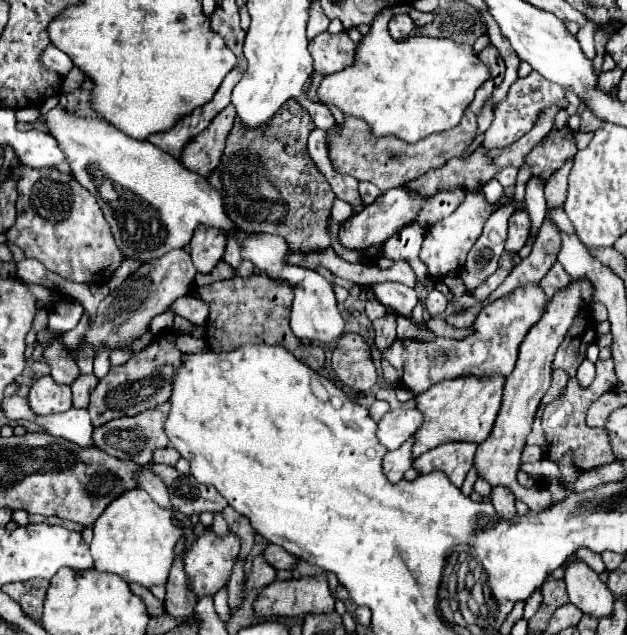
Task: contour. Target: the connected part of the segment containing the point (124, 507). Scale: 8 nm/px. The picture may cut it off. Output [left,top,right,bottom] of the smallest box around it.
[91,488,181,588]

